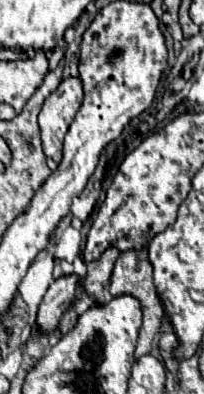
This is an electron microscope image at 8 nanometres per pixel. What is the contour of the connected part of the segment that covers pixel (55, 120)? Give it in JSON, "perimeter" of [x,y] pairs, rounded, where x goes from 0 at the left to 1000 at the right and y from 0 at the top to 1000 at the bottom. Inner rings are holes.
{"perimeter":[[[328,198],[289,213],[289,223],[260,239],[240,239],[191,284],[211,386],[270,411],[299,411],[309,350],[397,259],[407,259],[407,223],[387,198]]]}

